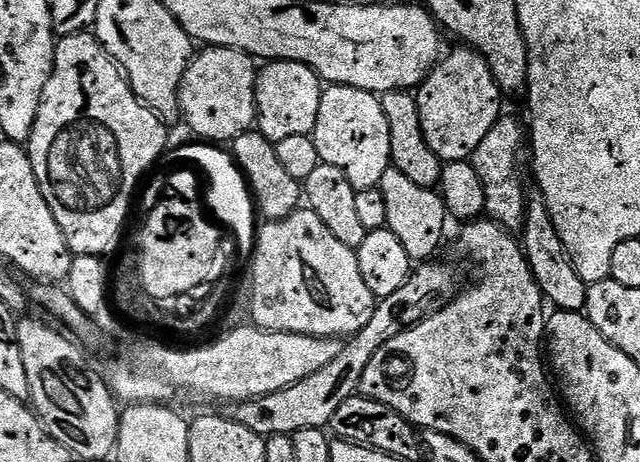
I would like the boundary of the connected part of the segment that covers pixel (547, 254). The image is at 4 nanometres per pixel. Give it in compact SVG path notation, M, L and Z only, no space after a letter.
M533 199L526 202L526 218L521 228L521 244L524 253L527 255L527 262L531 264L531 274L534 275L536 283L539 285L540 291L543 292L544 298L551 299L555 297L555 301L560 310L565 313L583 313L587 307L587 290L588 285L583 282L581 275L577 275L577 271L573 267L573 263L569 259L569 255L565 251L565 247L561 243L561 239L557 235L557 231L553 227L553 219L549 215L547 206L542 200Z

